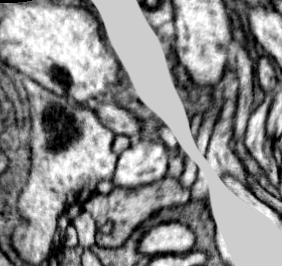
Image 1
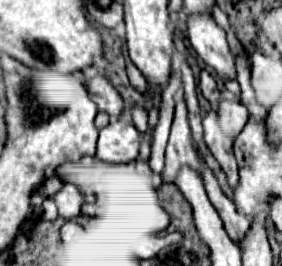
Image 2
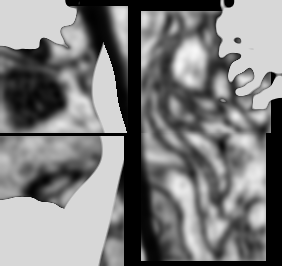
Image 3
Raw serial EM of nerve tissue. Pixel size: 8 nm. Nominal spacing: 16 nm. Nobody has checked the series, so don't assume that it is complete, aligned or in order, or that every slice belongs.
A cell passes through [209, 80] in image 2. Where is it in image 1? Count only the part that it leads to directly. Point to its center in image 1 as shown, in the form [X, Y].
[266, 75]

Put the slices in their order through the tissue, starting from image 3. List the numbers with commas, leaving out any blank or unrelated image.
3, 2, 1

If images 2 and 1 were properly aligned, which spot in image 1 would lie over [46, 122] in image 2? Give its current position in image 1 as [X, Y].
[64, 148]

